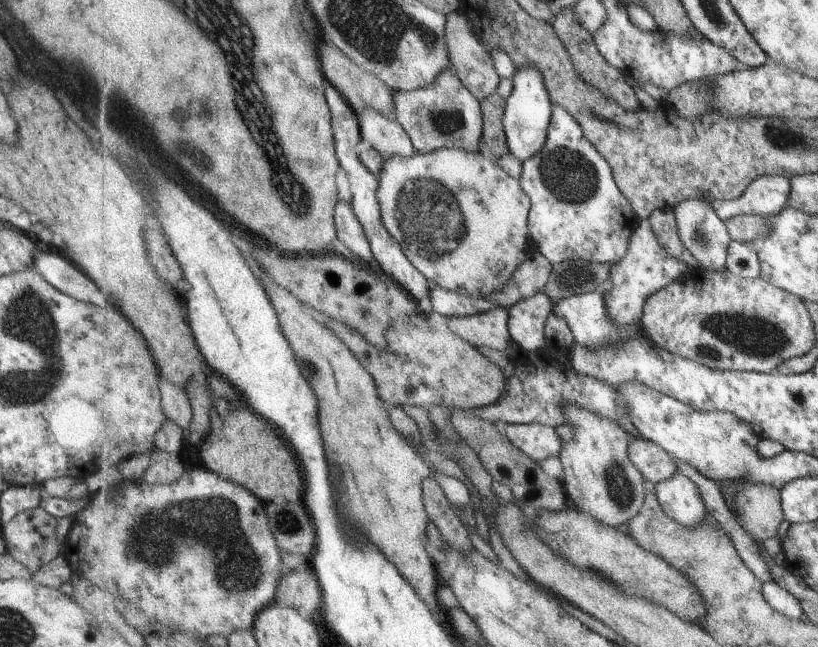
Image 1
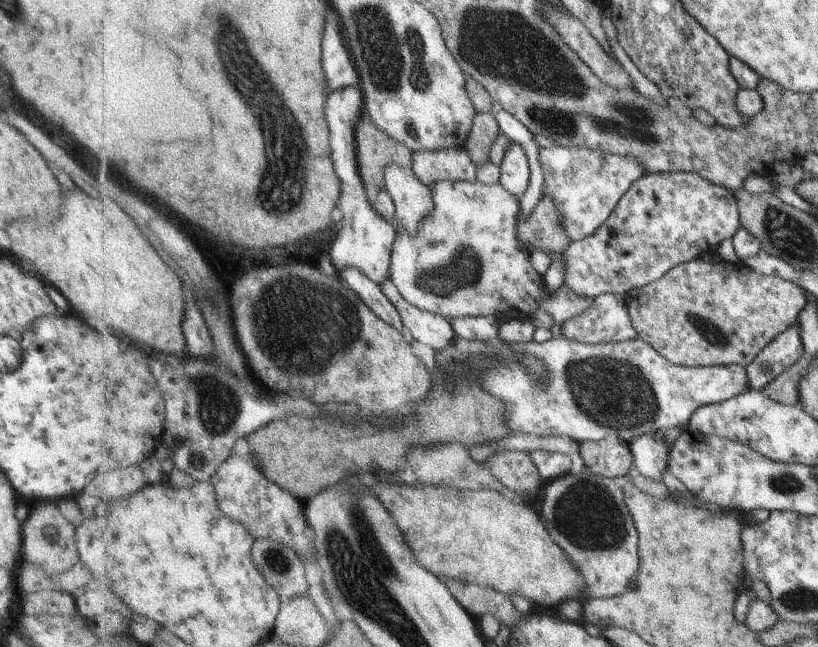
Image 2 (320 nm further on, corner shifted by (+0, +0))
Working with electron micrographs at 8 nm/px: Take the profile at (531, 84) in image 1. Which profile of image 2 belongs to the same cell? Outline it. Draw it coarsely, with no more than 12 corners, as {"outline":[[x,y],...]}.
{"outline":[[512,142],[500,167],[500,183],[516,197],[531,180],[525,149]]}

